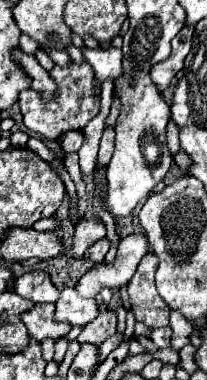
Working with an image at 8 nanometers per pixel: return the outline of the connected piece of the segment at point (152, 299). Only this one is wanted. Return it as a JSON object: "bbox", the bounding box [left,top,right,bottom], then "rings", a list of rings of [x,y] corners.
{"bbox":[128,252,170,328],"rings":[[[148,252],[132,280],[128,282],[128,298],[132,304],[132,312],[136,320],[146,324],[148,328],[168,326],[170,306],[160,298],[154,286],[154,274],[158,270],[158,258],[154,252]]]}

